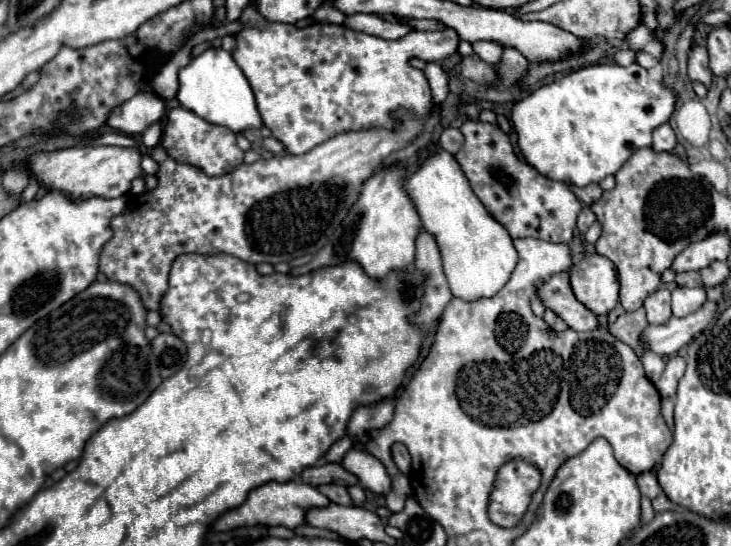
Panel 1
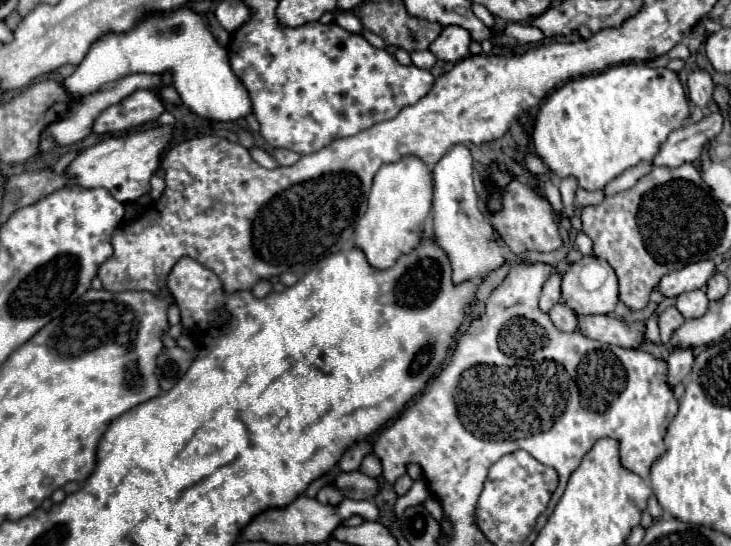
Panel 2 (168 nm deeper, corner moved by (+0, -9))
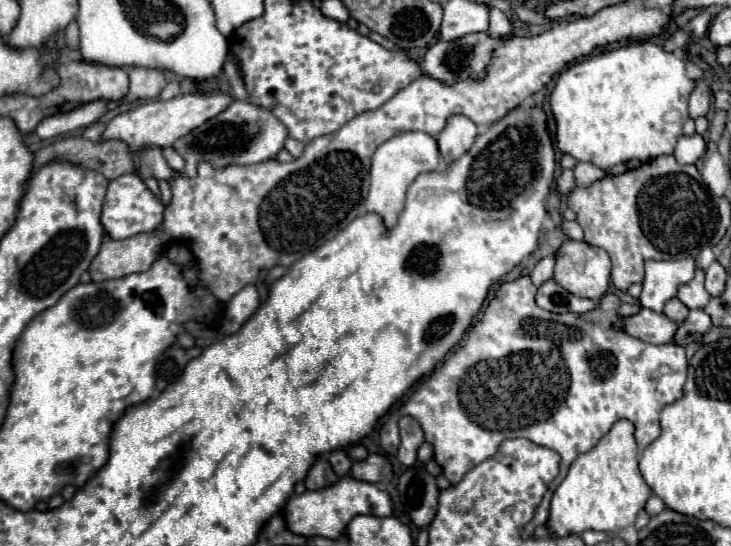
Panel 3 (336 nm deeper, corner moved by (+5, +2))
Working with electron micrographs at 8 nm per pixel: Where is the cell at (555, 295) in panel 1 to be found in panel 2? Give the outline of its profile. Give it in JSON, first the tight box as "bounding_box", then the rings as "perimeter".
{"bounding_box":[577,316,645,348],"perimeter":[[[577,316],[579,330],[591,338],[605,344],[621,346],[621,348],[637,348],[639,342],[645,340],[645,324],[641,322],[625,322],[611,316]]]}

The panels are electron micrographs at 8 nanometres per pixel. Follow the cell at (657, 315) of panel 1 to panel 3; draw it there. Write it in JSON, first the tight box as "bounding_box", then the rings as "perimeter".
{"bounding_box":[664,299,688,321],"perimeter":[[[670,299],[664,307],[664,315],[670,317],[672,321],[684,321],[688,317],[688,307],[680,299]]]}

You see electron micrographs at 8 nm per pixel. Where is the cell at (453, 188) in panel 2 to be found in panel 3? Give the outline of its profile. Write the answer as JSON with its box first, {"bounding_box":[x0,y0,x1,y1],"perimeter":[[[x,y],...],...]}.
{"bounding_box":[436,115,476,163],"perimeter":[[[452,115],[446,121],[446,127],[436,137],[444,161],[450,163],[462,157],[462,153],[466,153],[474,143],[476,135],[476,123],[472,123],[466,115]]]}

